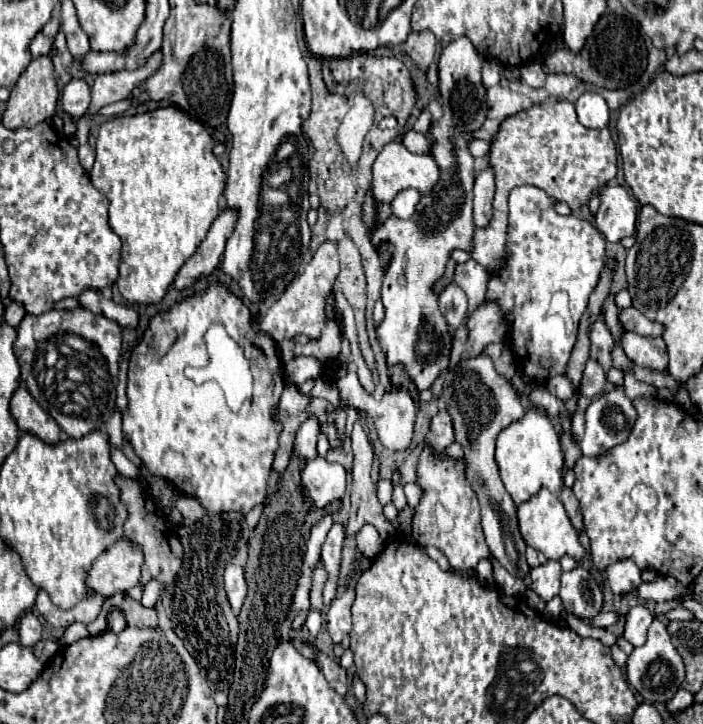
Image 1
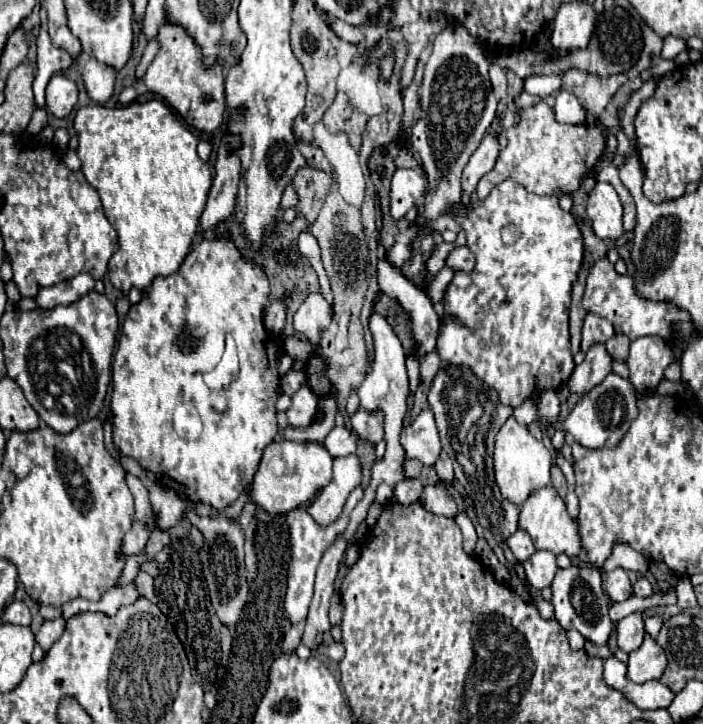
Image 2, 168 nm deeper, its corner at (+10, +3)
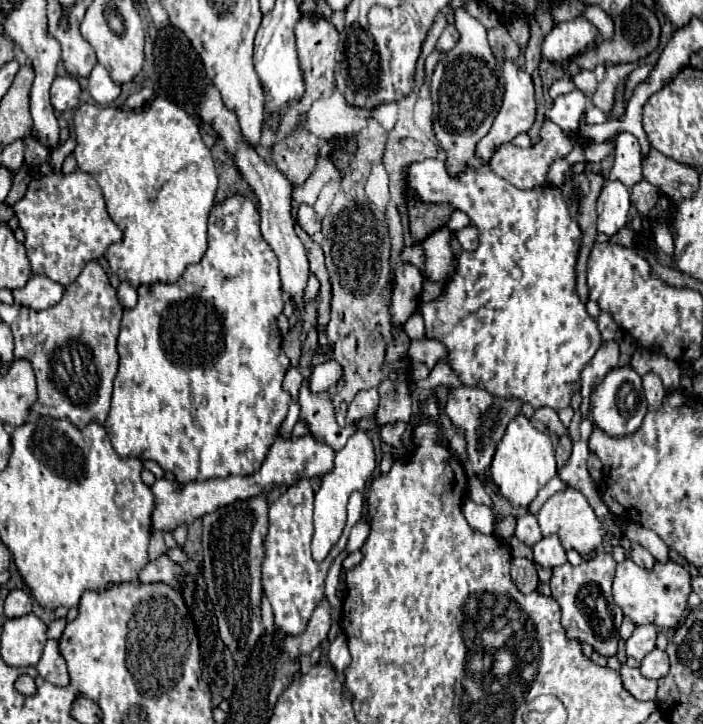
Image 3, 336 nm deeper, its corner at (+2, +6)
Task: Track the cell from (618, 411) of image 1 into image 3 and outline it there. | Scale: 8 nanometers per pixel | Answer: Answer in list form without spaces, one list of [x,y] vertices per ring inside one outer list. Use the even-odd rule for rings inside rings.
[[[631,366],[611,370],[591,396],[593,422],[613,438],[623,438],[627,434],[633,434],[641,426],[645,414],[647,414],[647,404],[641,386],[641,376]]]

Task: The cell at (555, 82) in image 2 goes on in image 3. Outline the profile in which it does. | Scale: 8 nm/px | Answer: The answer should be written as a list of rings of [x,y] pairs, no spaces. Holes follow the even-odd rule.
[[[589,70],[579,72],[577,76],[573,76],[573,82],[575,82],[575,86],[577,86],[579,90],[583,90],[589,98],[593,96],[593,92],[595,92],[595,88],[597,88],[597,78],[595,78],[595,74],[589,72]]]

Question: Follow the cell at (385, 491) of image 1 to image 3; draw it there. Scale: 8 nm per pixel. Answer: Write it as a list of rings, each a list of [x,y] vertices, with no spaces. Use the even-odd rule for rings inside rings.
[[[307,478],[297,480],[287,488],[271,506],[269,506],[269,536],[265,542],[265,560],[263,560],[263,588],[269,598],[275,614],[275,626],[287,636],[297,636],[307,628],[307,622],[313,610],[325,598],[325,576],[333,560],[343,552],[351,528],[357,524],[363,510],[363,496],[359,492],[351,494],[347,502],[347,524],[339,542],[331,548],[329,556],[321,562],[315,562],[311,556],[311,538],[313,538],[313,520],[311,520],[311,502],[305,502],[305,490],[311,490]]]

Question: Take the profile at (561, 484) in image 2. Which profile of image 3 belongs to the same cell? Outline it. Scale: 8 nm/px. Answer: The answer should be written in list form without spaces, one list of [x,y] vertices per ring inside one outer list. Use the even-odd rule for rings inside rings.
[[[563,434],[563,436],[559,438],[557,448],[555,448],[555,458],[557,458],[559,468],[569,460],[569,456],[571,456],[571,440],[569,440],[567,434]]]

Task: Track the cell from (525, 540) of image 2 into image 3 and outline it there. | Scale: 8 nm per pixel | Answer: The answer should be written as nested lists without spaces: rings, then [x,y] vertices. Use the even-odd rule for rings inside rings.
[[[525,514],[521,518],[517,518],[517,528],[515,528],[515,536],[527,544],[527,546],[533,546],[537,540],[541,540],[541,530],[539,530],[539,524],[537,524],[537,516],[535,514]]]

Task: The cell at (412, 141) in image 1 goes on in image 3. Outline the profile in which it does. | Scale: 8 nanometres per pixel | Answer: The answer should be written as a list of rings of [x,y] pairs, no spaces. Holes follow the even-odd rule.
[[[449,24],[449,26],[443,30],[443,34],[441,34],[439,42],[437,42],[437,48],[443,50],[443,52],[449,52],[449,50],[457,44],[457,40],[459,40],[459,32],[457,32],[457,28],[455,28],[453,24]]]

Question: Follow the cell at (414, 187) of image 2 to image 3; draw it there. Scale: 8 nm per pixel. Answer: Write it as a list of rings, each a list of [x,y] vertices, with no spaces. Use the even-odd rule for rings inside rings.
[[[429,158],[429,160],[423,160],[423,162],[411,164],[409,172],[407,172],[407,182],[409,182],[411,188],[417,190],[417,194],[421,196],[423,202],[449,202],[449,204],[453,204],[453,208],[469,214],[469,218],[475,222],[475,226],[481,232],[477,250],[473,250],[473,252],[463,250],[459,254],[459,258],[455,262],[455,274],[445,284],[441,296],[437,300],[431,300],[431,302],[425,302],[425,300],[419,302],[417,312],[423,316],[425,336],[441,340],[447,346],[449,366],[451,366],[453,374],[459,376],[459,380],[465,386],[481,386],[481,388],[485,388],[487,392],[491,392],[493,396],[499,396],[499,398],[519,398],[521,402],[529,402],[533,408],[543,408],[543,406],[549,406],[553,410],[567,408],[569,402],[571,402],[571,396],[575,392],[579,392],[579,388],[581,388],[579,382],[581,382],[583,368],[593,358],[593,354],[597,352],[597,348],[601,346],[603,340],[601,340],[601,334],[599,334],[599,328],[597,328],[597,320],[593,316],[589,316],[585,304],[579,300],[577,290],[575,290],[575,262],[577,262],[577,252],[579,252],[579,244],[581,244],[581,230],[579,230],[579,224],[571,218],[567,204],[561,196],[561,190],[553,188],[553,186],[543,186],[543,188],[533,188],[533,190],[515,188],[507,180],[499,178],[489,168],[489,164],[483,164],[479,168],[467,168],[463,172],[459,172],[457,176],[449,176],[447,174],[447,162],[443,158]]]

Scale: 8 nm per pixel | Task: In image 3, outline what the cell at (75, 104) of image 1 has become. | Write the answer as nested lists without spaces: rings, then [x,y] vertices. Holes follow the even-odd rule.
[[[65,76],[65,78],[55,78],[53,86],[51,86],[51,106],[57,112],[65,112],[71,110],[79,104],[79,82],[73,76]]]

